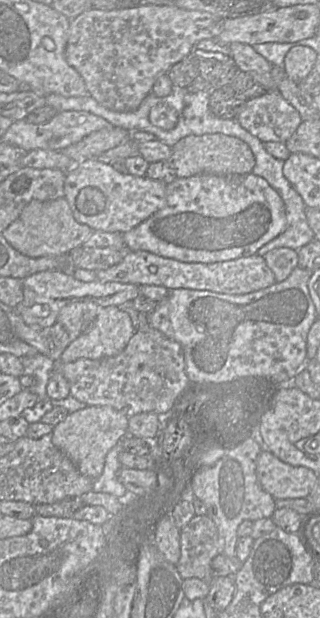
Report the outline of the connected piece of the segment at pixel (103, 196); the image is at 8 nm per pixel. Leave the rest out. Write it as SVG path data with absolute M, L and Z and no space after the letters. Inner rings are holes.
M85 159L66 171L64 197L74 219L94 231L126 233L161 210L166 204L167 184L146 176L122 174L110 164Z

